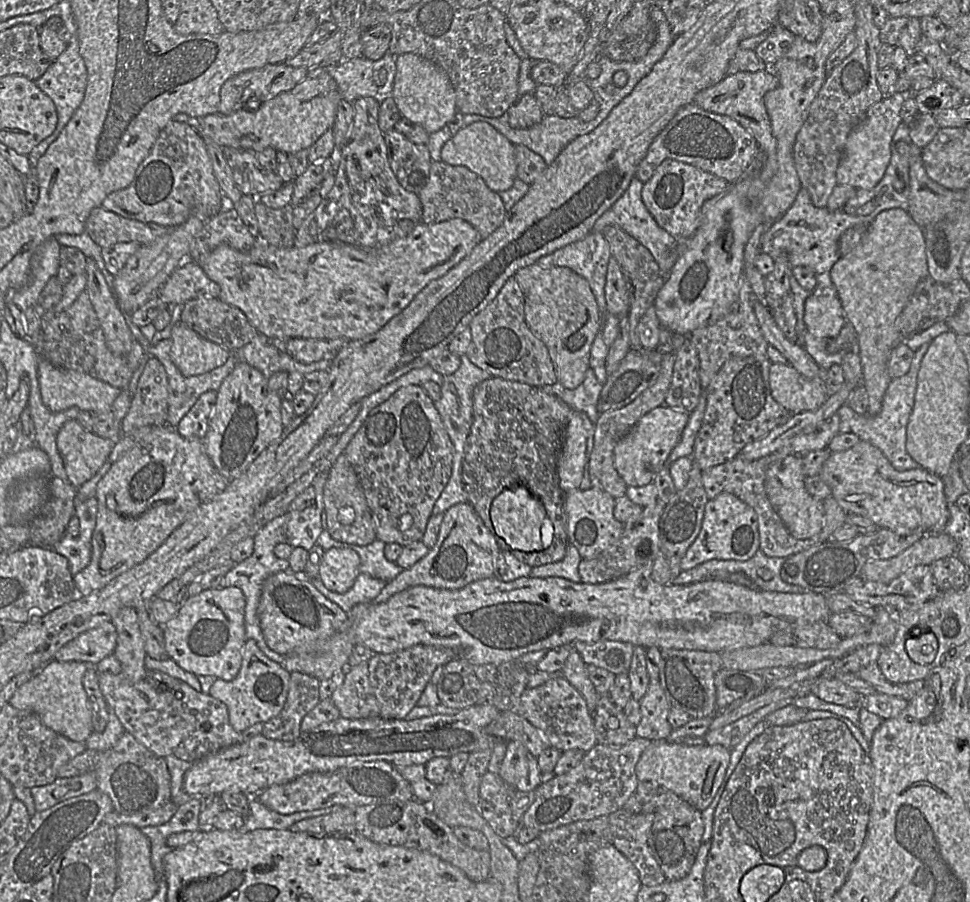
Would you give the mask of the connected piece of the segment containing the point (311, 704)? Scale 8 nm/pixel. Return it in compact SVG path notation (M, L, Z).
M300 672L290 673L287 700L281 712L263 724L261 734L269 739L290 741L302 732L301 722L321 701L320 680Z

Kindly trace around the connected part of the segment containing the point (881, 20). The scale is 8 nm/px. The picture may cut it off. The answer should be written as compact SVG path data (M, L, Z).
M877 9L875 23L880 29L882 44L902 47L912 57L920 53L921 21L915 17L888 18L886 12Z

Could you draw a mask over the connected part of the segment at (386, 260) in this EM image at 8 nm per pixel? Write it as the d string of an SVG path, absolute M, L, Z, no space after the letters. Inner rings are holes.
M453 218L439 223L425 224L417 223L409 234L398 238L391 243L375 248L362 248L335 241L316 241L305 247L298 248L278 248L268 244L255 243L254 247L248 252L238 251L227 244L221 244L215 248L203 261L198 264L206 275L214 282L219 284L221 291L219 299L231 306L240 309L247 317L250 324L259 334L265 335L276 342L285 342L289 339L343 339L346 342L355 341L373 334L387 324L394 316L406 308L417 294L424 289L431 281L444 276L450 269L460 263L473 249L481 242L482 237L478 230L469 222Z

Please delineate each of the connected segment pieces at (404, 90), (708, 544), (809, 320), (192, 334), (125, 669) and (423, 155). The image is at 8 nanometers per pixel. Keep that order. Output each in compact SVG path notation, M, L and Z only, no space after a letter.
M413 53L396 57L391 98L394 99L402 118L422 126L429 134L439 131L457 113L456 92L447 72L439 65Z
M722 492L706 503L701 530L683 556L680 567L687 571L712 559L745 561L756 554L759 544L758 521L754 509L735 495Z
M812 294L804 304L805 335L811 337L834 337L844 324L845 314L836 295Z
M185 323L175 324L171 337L171 359L185 378L208 373L232 356L232 352L202 338Z
M123 607L112 619L117 632L113 655L121 664L121 673L132 682L146 678L144 639L135 608Z
M394 129L386 132L384 139L397 180L404 189L418 194L429 178L432 158L428 146L414 144Z

